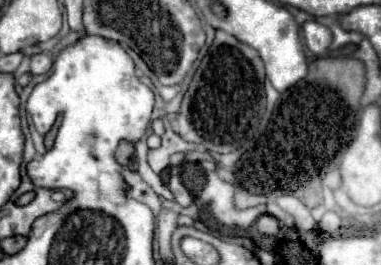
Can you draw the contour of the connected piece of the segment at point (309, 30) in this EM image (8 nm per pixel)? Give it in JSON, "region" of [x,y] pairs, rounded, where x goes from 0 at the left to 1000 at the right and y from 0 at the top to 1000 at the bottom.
{"region":[[[811,75],[795,91],[795,136],[801,136],[811,189],[827,211],[848,211],[869,166],[869,113],[827,75]]]}

